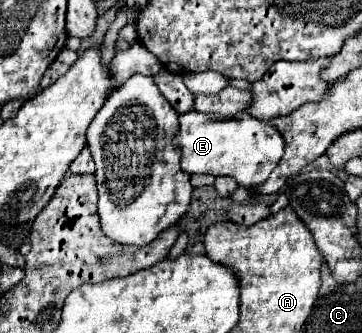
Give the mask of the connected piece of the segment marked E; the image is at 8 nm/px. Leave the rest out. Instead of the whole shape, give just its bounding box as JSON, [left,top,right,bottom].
[175,109,284,187]

